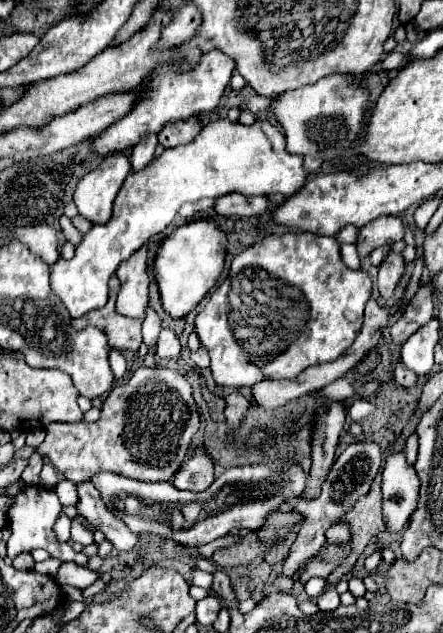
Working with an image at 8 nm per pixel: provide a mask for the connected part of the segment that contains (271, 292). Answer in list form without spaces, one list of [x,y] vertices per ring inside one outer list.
[[[310,232],[268,234],[242,250],[230,266],[228,278],[212,292],[196,316],[196,334],[210,354],[210,370],[220,386],[242,388],[262,380],[294,378],[302,370],[332,362],[350,348],[362,328],[364,304],[370,298],[370,276],[346,268],[340,260],[340,246],[334,238]]]

